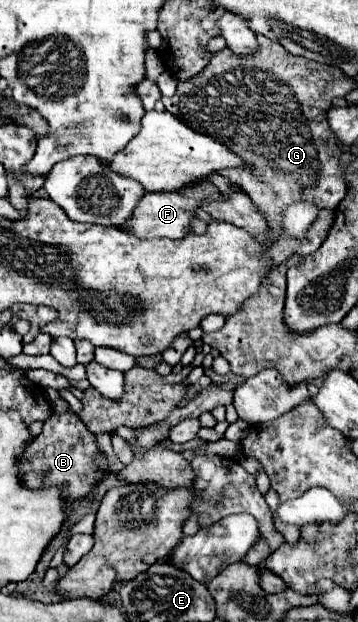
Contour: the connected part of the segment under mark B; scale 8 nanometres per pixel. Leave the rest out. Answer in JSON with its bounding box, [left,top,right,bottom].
[22,413,104,503]

